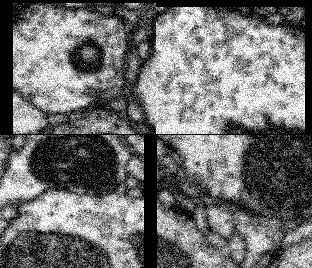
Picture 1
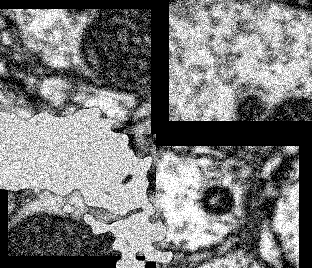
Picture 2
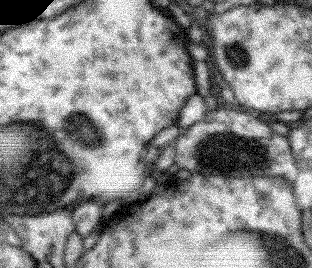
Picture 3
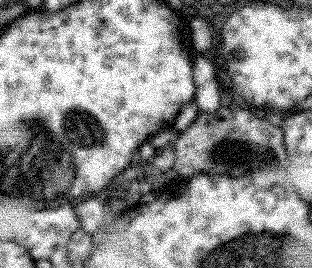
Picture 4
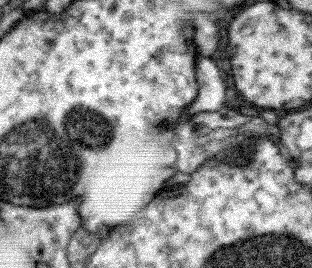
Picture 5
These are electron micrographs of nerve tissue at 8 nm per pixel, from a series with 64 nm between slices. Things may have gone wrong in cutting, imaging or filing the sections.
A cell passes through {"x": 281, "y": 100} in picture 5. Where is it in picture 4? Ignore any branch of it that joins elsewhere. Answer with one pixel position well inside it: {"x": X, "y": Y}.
{"x": 277, "y": 57}

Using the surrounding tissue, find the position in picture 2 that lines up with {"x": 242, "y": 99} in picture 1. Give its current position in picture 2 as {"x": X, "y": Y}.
{"x": 263, "y": 77}

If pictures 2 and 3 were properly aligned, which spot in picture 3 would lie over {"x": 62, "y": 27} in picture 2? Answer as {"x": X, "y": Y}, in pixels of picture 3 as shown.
{"x": 96, "y": 154}

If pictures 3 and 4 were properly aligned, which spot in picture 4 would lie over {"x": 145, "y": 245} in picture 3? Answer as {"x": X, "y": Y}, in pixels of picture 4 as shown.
{"x": 150, "y": 249}

